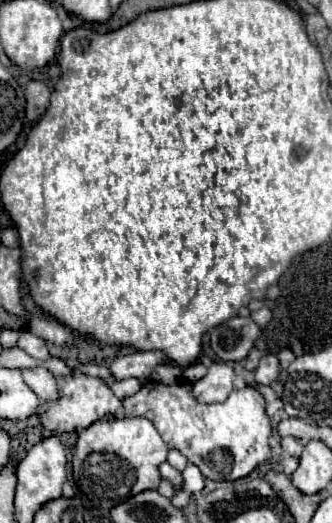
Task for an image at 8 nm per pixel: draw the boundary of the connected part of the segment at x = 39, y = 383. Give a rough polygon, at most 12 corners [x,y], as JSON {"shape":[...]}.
{"shape":[[45,367],[23,369],[39,399],[57,399],[55,377]]}

